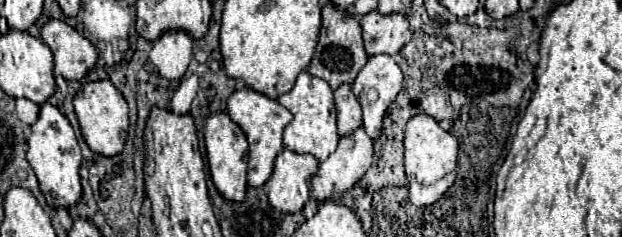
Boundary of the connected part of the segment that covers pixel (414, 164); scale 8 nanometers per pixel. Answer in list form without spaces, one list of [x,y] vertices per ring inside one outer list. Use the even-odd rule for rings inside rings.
[[[420,113],[408,119],[404,147],[406,147],[406,155],[404,155],[406,177],[408,177],[408,191],[410,191],[412,205],[424,207],[436,203],[456,179],[458,141],[448,131],[444,131],[430,115]]]

